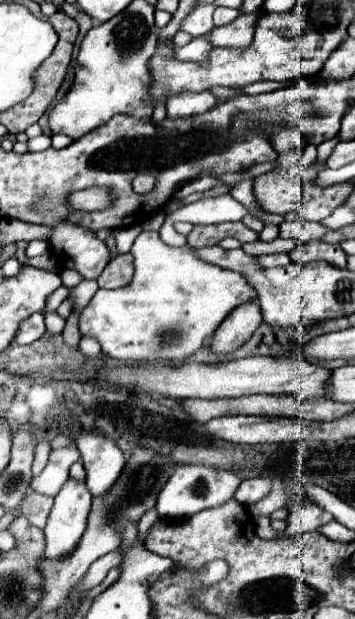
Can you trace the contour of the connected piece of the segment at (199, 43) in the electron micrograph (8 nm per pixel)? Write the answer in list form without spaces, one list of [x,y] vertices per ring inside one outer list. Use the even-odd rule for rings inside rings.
[[[194,37],[194,39],[192,39],[188,45],[184,45],[184,47],[176,47],[176,45],[172,45],[172,41],[170,41],[168,45],[172,47],[176,59],[182,59],[182,61],[190,59],[190,61],[196,61],[196,63],[204,63],[208,51],[212,49],[212,45],[210,45],[204,37]]]

